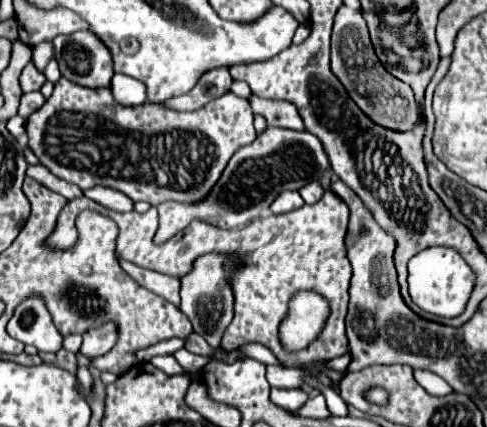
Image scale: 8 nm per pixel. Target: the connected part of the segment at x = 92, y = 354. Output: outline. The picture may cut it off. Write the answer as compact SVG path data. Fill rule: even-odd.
M105 324L101 328L93 328L89 332L83 334L83 346L81 346L81 354L89 360L107 354L113 344L117 340L117 332L113 324Z

